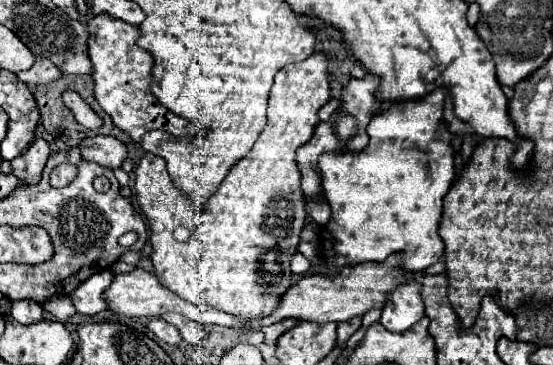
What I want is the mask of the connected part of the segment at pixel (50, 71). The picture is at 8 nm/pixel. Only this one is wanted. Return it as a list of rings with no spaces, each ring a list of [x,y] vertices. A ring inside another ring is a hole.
[[[38,56],[36,62],[34,62],[34,66],[30,70],[26,70],[26,72],[20,72],[18,76],[24,80],[24,84],[38,86],[38,84],[50,84],[50,82],[54,82],[56,78],[62,76],[62,72],[52,62],[48,62],[48,58],[40,58]]]

